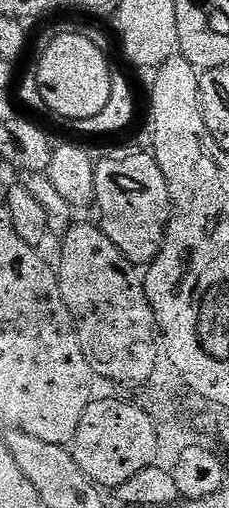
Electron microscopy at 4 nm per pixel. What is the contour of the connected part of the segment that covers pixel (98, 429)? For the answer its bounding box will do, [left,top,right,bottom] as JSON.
[70,399,162,491]

